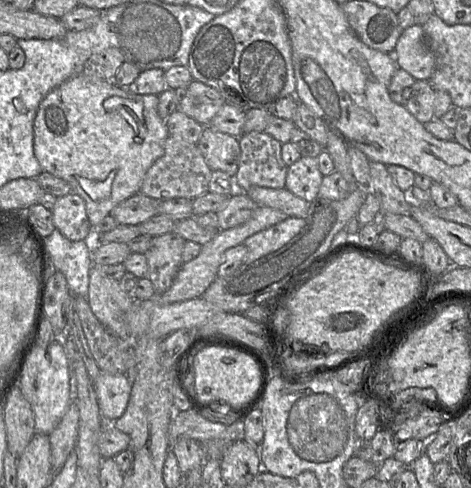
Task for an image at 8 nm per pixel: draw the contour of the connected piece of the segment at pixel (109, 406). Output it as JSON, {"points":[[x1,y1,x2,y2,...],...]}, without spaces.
{"points":[[101,372,93,384,102,419,114,422,127,408,132,391,130,379,122,374]]}

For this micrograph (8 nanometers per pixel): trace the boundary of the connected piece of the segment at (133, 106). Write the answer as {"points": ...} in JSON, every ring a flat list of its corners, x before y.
{"points":[[82,73,69,78,52,89,41,101,34,120,34,155,43,172,48,172,68,182,72,188,71,194,79,195,85,202,86,213,92,228,96,227,111,210,129,197,138,194,147,170,164,154,165,142,168,137,166,122,158,115,159,95,137,95,127,88,122,88,113,81,99,81,84,76]]}

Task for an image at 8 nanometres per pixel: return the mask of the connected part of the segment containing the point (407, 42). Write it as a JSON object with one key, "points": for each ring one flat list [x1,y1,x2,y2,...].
{"points":[[412,25,402,31,393,57,397,67,414,79,429,81,435,68,435,57,429,49,422,26]]}

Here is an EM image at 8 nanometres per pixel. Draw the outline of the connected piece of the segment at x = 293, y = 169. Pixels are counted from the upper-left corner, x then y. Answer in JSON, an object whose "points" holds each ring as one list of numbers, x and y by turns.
{"points":[[300,157,287,169,285,188,310,203,318,197,323,177,317,157]]}

